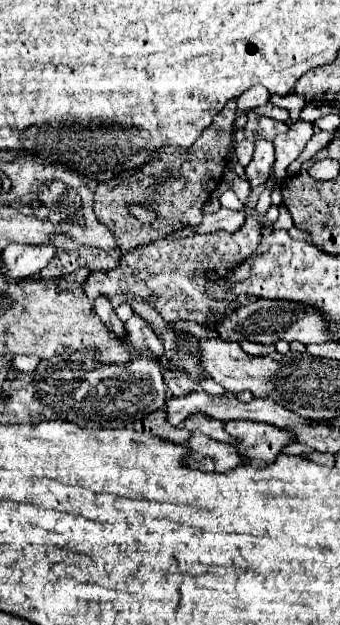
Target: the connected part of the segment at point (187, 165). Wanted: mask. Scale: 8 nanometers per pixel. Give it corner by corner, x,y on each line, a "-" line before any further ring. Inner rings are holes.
237,99
229,101
221,115
213,119
209,125
209,131
193,143
189,149
175,149
165,147
165,153
157,155
151,163
151,167
133,169
127,177
115,177
111,181
101,181
95,189
95,215
105,223
121,247
123,253
131,251
137,245
145,245
149,241
161,239
167,233
181,229
185,225
199,225
201,223
201,207
205,201
197,199
209,199
209,193
221,183
225,169
229,167
233,159
233,143
235,143
235,117
237,117
-
129,199
153,199
149,203
155,207
159,219
157,223
141,223
137,221
125,205

